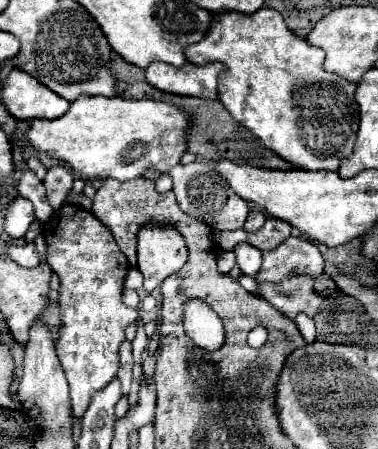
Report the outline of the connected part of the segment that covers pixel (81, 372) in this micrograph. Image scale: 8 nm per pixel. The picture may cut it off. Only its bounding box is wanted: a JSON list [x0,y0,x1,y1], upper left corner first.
[42,206,140,420]

